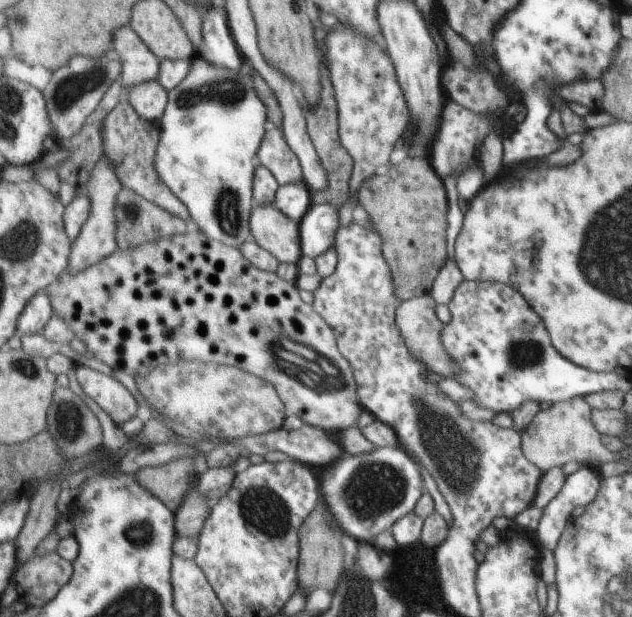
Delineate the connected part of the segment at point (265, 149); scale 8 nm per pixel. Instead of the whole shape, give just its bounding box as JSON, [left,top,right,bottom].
[258,128,303,185]

